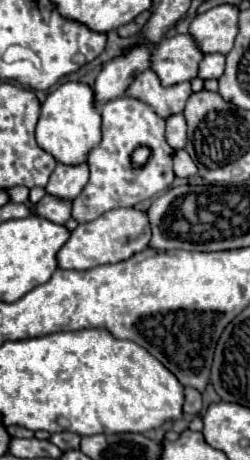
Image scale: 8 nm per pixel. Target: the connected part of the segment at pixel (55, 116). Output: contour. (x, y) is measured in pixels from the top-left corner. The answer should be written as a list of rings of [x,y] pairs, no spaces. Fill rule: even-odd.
[[[67,81],[53,89],[41,105],[37,123],[37,143],[57,161],[77,165],[87,159],[87,153],[101,141],[101,113],[95,101],[95,91],[87,83]]]

